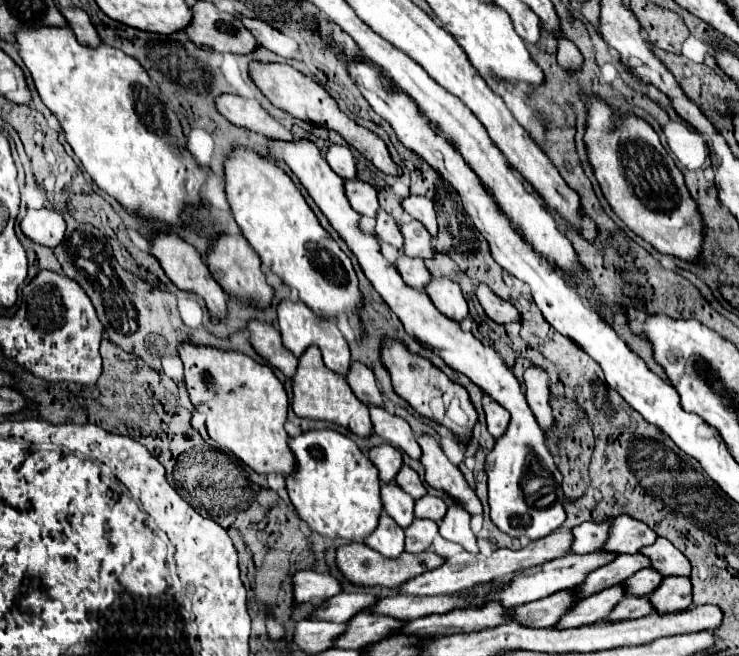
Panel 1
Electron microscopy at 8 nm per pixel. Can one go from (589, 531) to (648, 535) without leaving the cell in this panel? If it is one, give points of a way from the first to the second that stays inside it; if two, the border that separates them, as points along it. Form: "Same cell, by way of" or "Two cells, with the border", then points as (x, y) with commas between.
Two cells, with the border (602, 549), (602, 546), (607, 542), (607, 537), (610, 533), (612, 522)

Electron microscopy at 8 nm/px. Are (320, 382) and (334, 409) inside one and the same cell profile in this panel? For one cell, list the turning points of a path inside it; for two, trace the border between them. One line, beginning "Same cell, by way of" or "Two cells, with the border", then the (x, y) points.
Same cell, by way of (325, 397)

